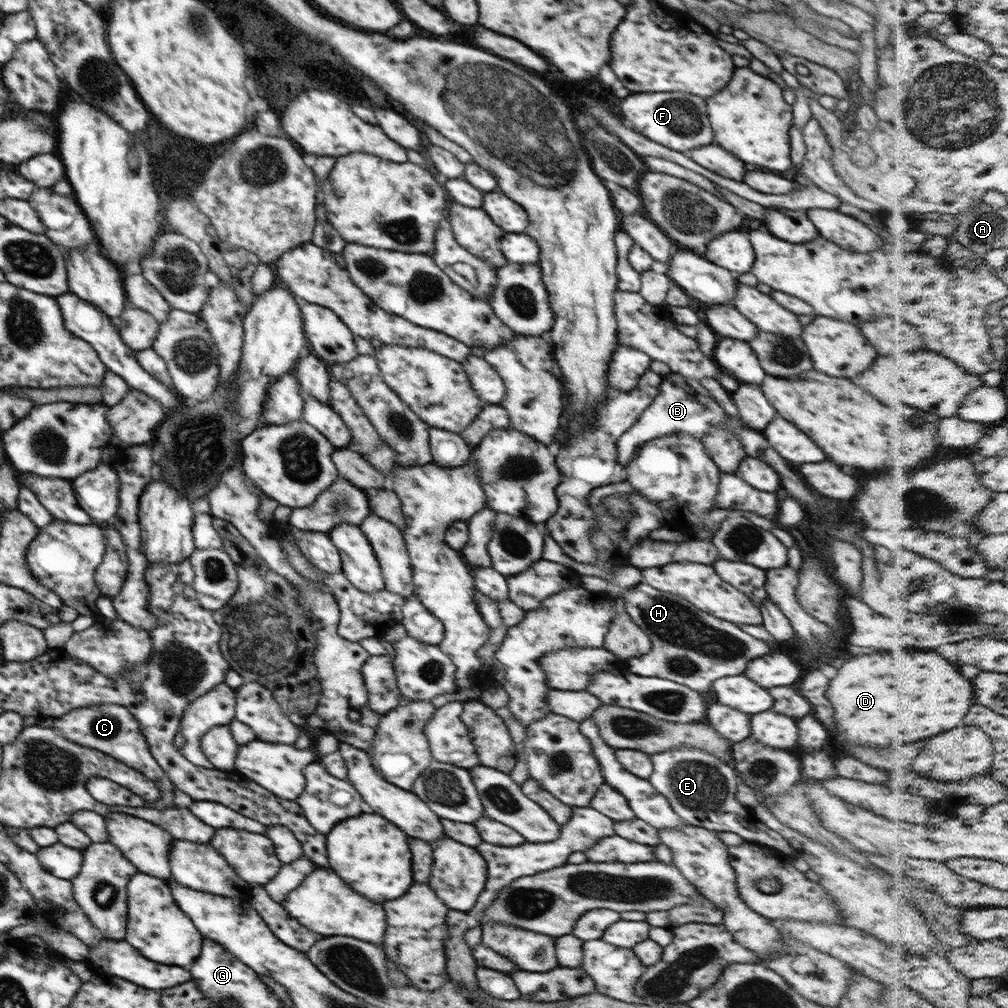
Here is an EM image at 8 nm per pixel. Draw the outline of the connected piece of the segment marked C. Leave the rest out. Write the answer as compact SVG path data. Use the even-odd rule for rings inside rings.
M106 703L75 708L62 716L53 718L51 728L57 730L57 732L70 742L75 742L80 746L103 752L123 762L126 766L142 772L160 790L160 798L162 800L156 800L156 810L164 810L164 808L172 806L172 790L174 790L174 784L168 780L168 775L162 770L157 760L154 760L146 737L141 733L139 722L133 714L130 714L130 711L125 706Z

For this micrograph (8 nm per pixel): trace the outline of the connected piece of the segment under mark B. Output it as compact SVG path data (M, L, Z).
M668 373L663 376L662 384L654 401L638 417L638 420L622 435L617 442L618 463L624 467L637 456L638 449L655 438L666 437L669 434L684 433L701 438L712 430L714 424L726 420L725 410L720 405L704 395L698 396L684 377L678 373Z

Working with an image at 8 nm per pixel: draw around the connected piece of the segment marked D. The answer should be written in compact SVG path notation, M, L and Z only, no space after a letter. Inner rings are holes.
M912 646L906 648L904 652L896 650L896 652L854 656L840 666L838 674L832 678L828 686L828 700L832 702L836 714L836 730L842 736L842 740L846 740L848 730L848 742L876 744L876 746L910 744L958 729L978 702L976 698L974 682L962 674L956 662L950 662L938 652L924 652Z

